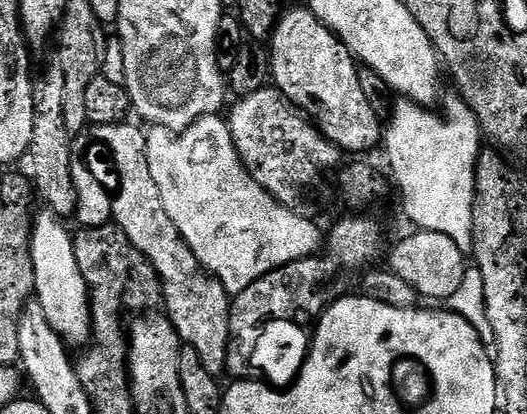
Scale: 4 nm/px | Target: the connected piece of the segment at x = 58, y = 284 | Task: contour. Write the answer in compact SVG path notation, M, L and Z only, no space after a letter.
M45 214L31 226L29 255L35 272L35 300L43 304L51 328L67 344L73 344L80 338L88 339L93 328L91 313L91 295L83 272L77 263L77 247L74 235L69 235L65 226L60 226L51 215Z

